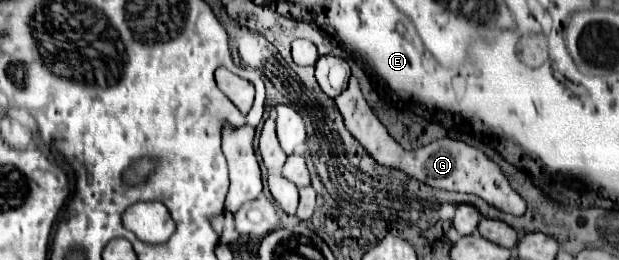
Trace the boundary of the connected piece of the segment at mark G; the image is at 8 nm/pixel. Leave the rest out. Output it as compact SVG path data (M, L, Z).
M355 76L349 78L349 86L335 98L335 102L337 102L339 112L345 118L347 130L367 148L367 152L371 152L371 156L379 164L403 170L405 174L409 174L409 176L413 176L413 178L417 178L423 184L429 184L433 188L443 188L443 190L455 190L455 192L467 192L467 194L481 196L491 206L495 206L503 212L509 212L513 216L523 216L525 214L527 202L511 186L511 182L503 174L501 166L495 164L479 148L469 146L461 140L439 138L439 140L433 140L427 146L421 146L421 148L415 148L415 150L405 150L395 138L391 138L387 128L373 114L371 106L365 102L365 98L361 94L361 88L359 88L359 82L357 82Z

